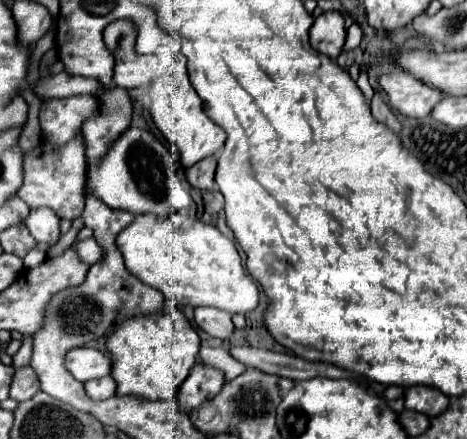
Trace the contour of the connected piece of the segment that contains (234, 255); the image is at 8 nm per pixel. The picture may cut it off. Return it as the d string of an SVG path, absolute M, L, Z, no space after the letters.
M174 214L160 222L154 216L136 216L130 228L116 238L118 250L124 256L126 268L142 282L158 288L166 298L178 300L182 306L212 306L230 314L248 314L258 308L258 286L246 274L240 254L212 224Z

